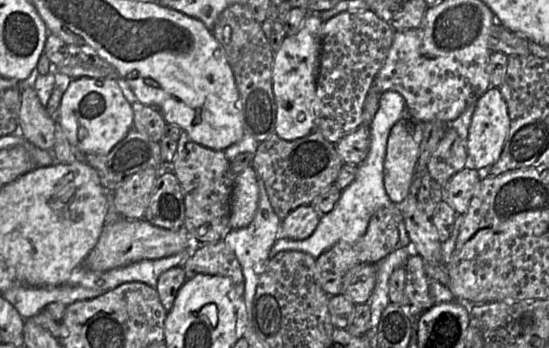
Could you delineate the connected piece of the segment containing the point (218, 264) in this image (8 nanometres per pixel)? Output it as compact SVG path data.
M223 241L199 246L186 259L182 267L187 279L191 279L197 274L228 277L234 288L234 298L242 299L244 296L245 286L241 265Z

